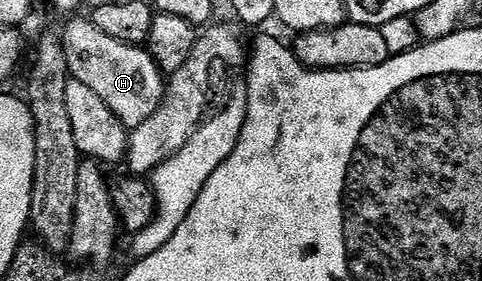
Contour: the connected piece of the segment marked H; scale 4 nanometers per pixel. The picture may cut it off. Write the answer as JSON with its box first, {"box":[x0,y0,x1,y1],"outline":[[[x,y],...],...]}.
{"box":[62,18,166,129],"outline":[[[69,18],[68,28],[62,31],[69,76],[98,93],[110,113],[114,113],[124,127],[131,129],[142,125],[142,121],[154,114],[164,100],[166,79],[160,66],[143,46],[135,47],[118,41],[102,33],[102,29],[98,29],[91,18],[80,18]]]}

